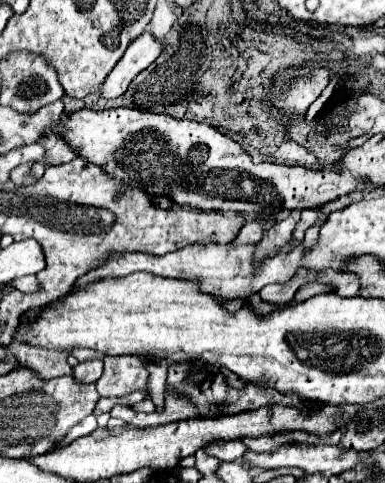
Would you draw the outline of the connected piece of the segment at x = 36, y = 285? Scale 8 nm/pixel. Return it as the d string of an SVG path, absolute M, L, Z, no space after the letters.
M28 275L28 277L16 279L16 281L12 281L10 285L14 285L14 287L16 287L18 291L22 291L22 293L36 293L36 291L40 291L40 281L38 281L36 275Z

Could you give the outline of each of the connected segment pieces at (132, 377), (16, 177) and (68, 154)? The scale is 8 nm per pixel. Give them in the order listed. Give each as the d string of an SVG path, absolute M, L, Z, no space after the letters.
M106 355L104 373L96 381L96 389L102 397L118 397L130 391L146 391L148 371L140 357L136 355Z
M28 163L28 165L16 167L16 169L12 171L12 181L14 181L15 185L18 185L18 187L26 187L26 185L28 185L28 173L31 167L32 165Z
M58 133L48 135L48 137L44 139L44 145L48 145L48 147L46 147L46 153L48 153L48 157L52 159L54 165L72 161L74 157L78 157L78 153L76 153L76 151L66 143L66 139L64 139L62 135L58 135Z

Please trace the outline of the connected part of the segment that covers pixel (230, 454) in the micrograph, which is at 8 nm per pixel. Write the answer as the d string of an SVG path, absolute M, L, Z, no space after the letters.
M212 443L206 447L206 453L220 459L220 461L240 461L248 447L244 443Z

